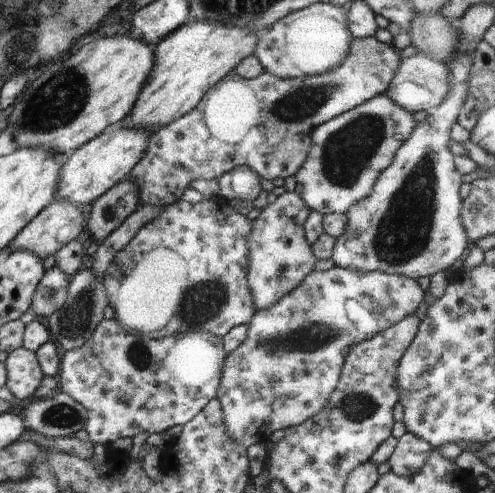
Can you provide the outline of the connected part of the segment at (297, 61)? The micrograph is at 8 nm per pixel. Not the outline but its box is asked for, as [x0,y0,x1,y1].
[253,3,354,79]

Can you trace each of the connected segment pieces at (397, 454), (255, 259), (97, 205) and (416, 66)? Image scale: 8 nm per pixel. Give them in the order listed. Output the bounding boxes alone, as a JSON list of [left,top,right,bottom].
[[388,431,432,476],[247,191,318,312],[86,179,139,246],[385,52,452,113]]

